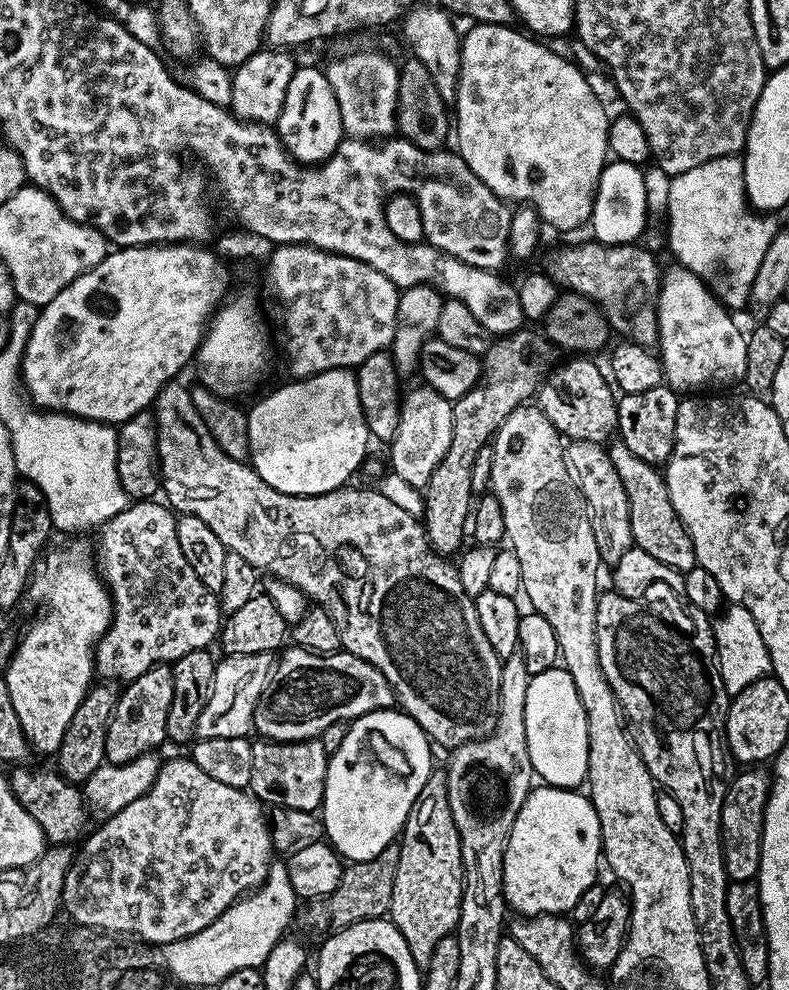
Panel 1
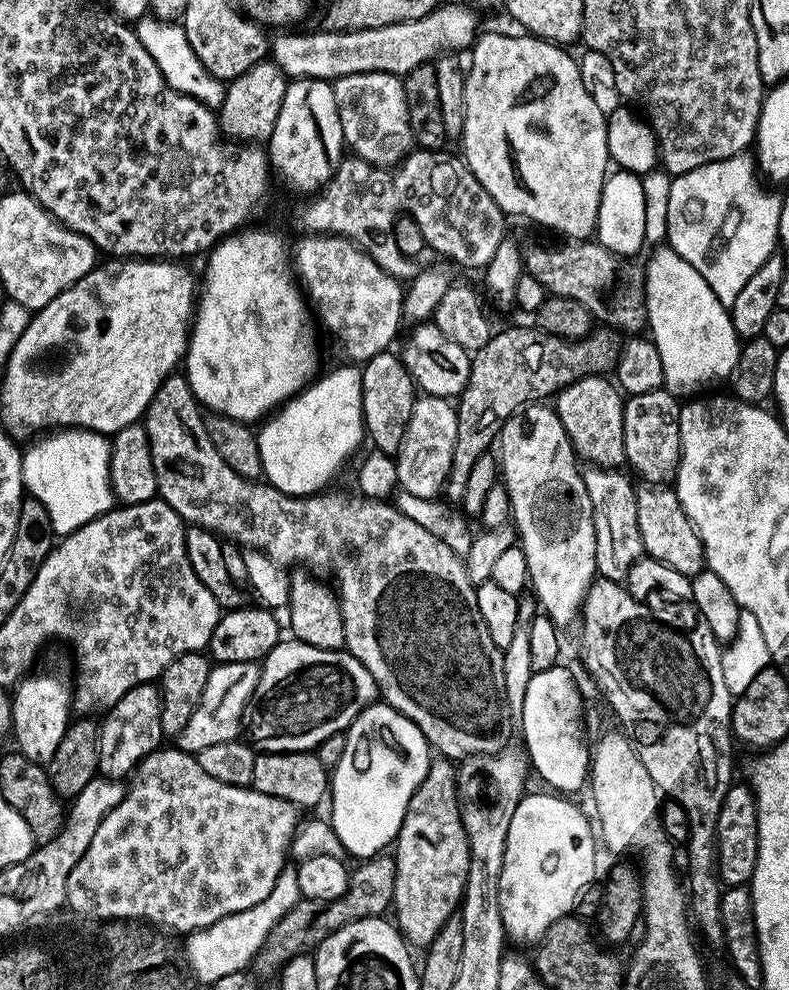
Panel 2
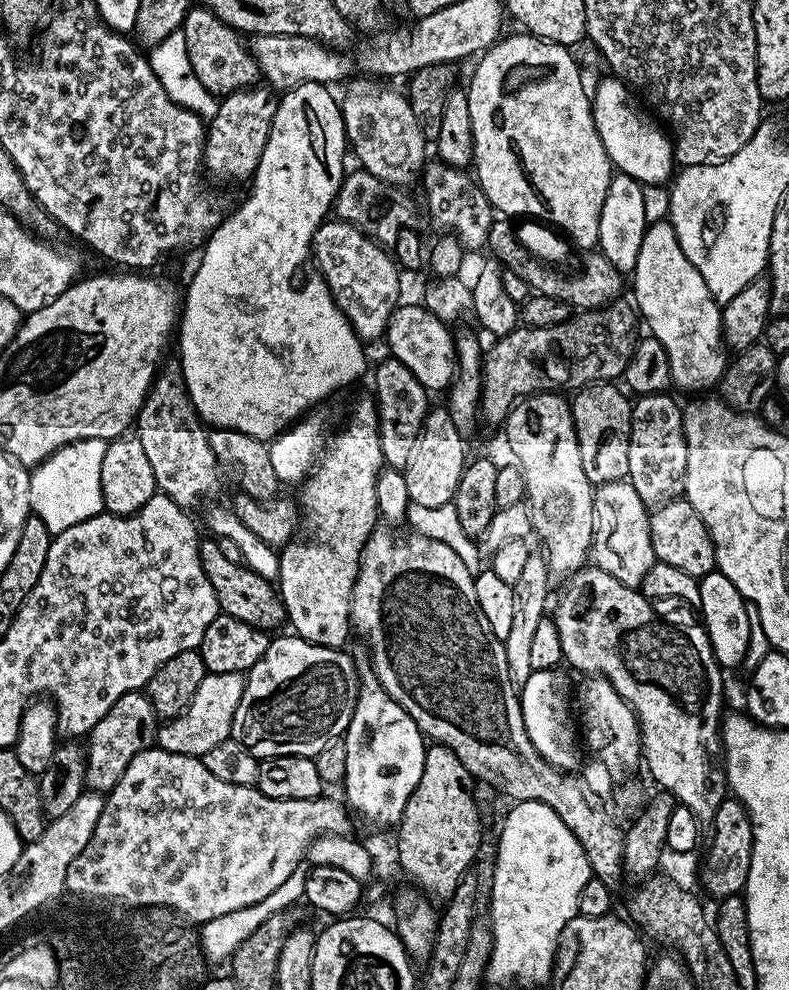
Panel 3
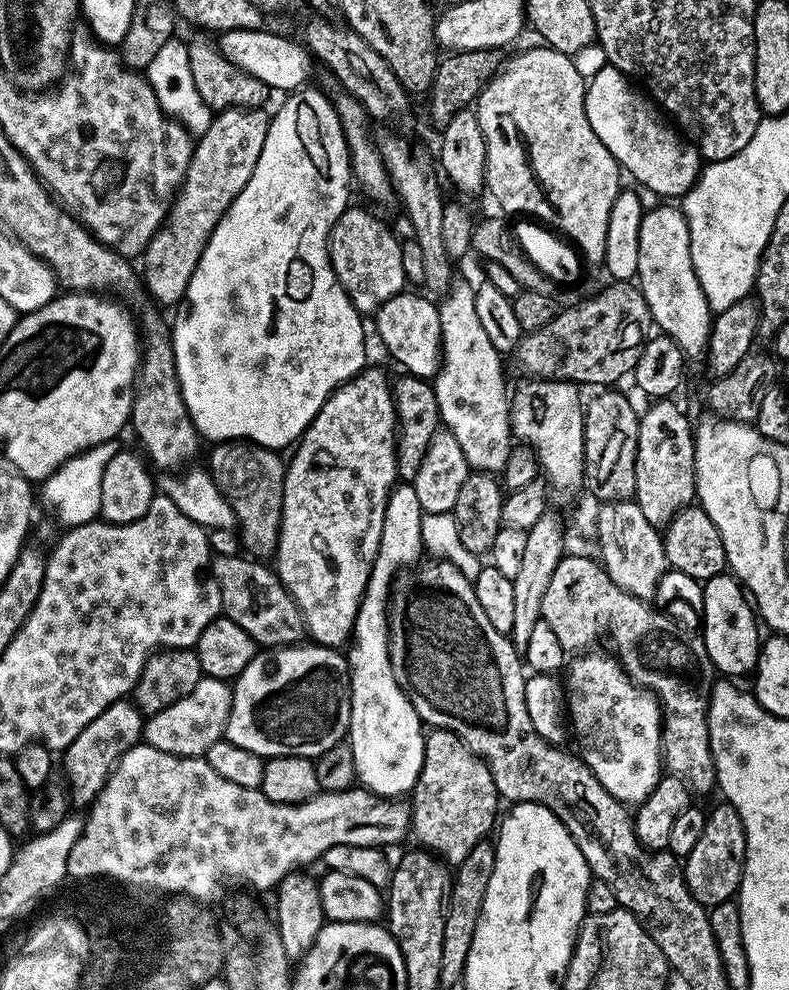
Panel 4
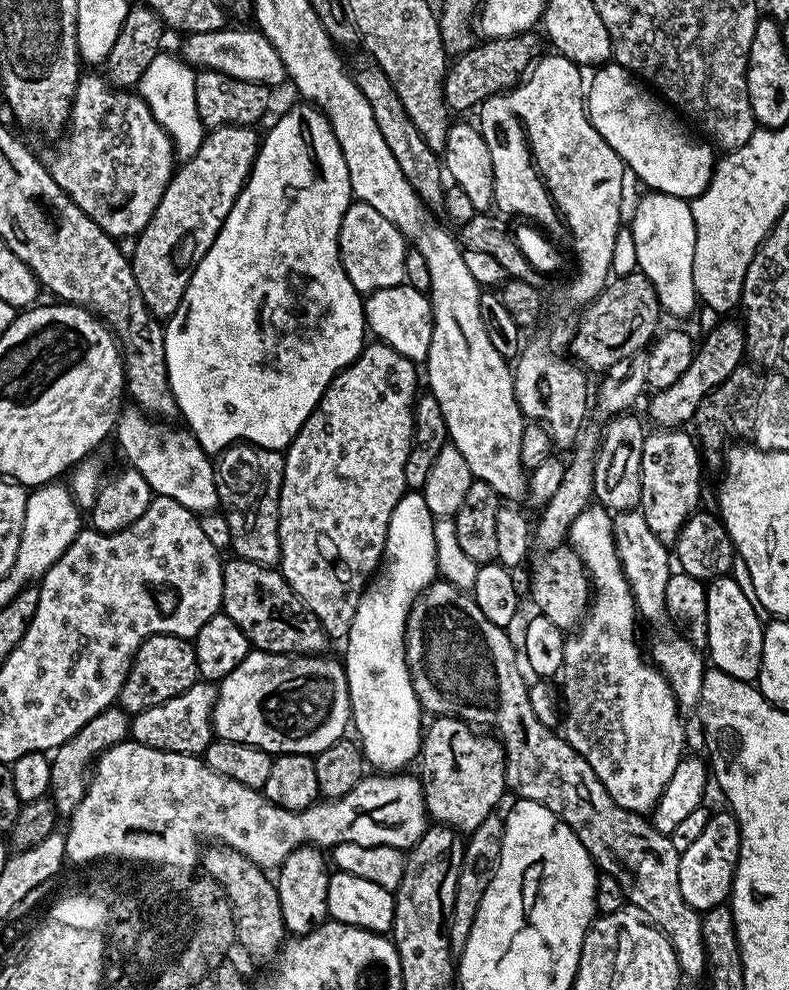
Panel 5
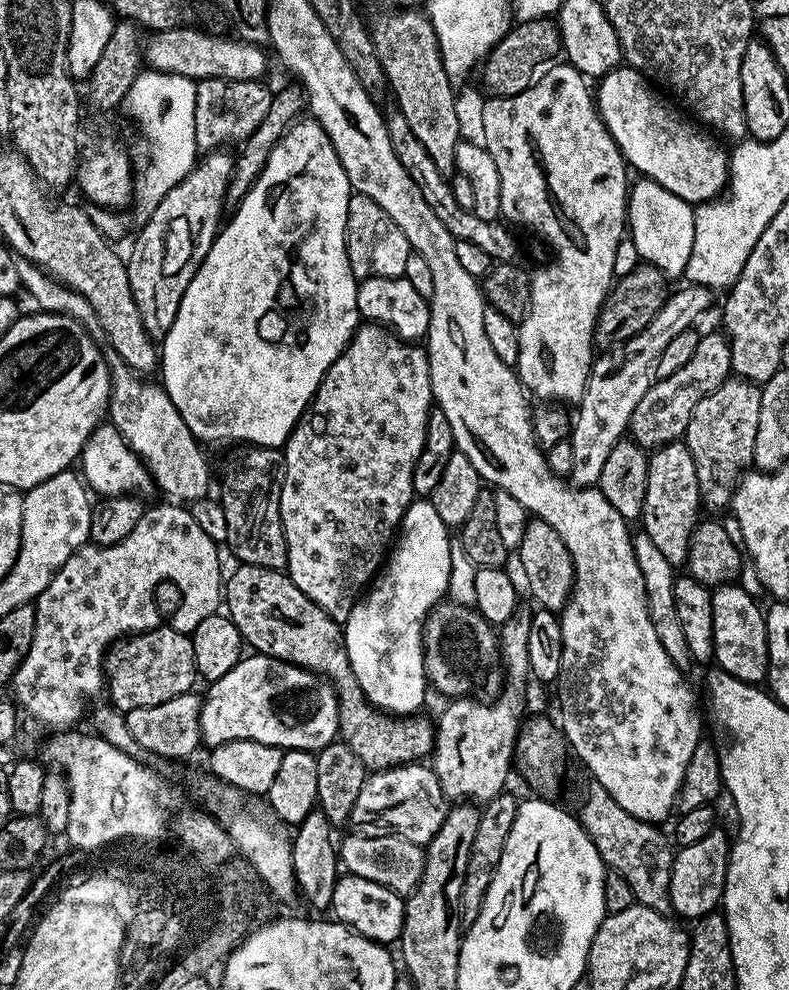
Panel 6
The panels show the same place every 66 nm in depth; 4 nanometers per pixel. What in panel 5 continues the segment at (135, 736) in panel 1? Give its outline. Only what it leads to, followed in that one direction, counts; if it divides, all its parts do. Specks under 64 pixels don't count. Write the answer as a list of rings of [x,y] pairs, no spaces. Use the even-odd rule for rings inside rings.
[[[113,706],[102,710],[102,714],[90,718],[90,722],[86,722],[86,726],[82,726],[82,730],[74,734],[74,738],[70,738],[63,746],[51,753],[50,799],[61,817],[71,818],[74,810],[78,810],[88,789],[90,773],[100,756],[115,744],[121,744],[123,740],[129,739],[129,736],[129,713],[119,706]]]

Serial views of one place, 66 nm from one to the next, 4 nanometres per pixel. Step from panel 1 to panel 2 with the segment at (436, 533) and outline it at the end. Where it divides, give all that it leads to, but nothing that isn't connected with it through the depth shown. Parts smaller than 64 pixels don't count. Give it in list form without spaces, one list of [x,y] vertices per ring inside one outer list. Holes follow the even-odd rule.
[[[532,326],[508,328],[492,335],[486,346],[472,356],[470,378],[455,405],[458,438],[454,438],[454,462],[444,482],[443,495],[452,502],[462,500],[474,462],[493,447],[505,422],[515,412],[529,402],[544,402],[555,397],[557,392],[584,376],[611,373],[620,357],[621,347],[621,333],[609,326],[593,327],[581,340],[569,341]]]

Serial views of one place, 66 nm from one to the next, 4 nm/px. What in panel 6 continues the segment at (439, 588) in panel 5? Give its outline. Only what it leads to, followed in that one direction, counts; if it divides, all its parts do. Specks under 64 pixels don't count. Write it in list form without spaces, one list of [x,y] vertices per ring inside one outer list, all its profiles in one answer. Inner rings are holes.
[[[441,602],[432,609],[424,622],[424,671],[428,674],[428,683],[433,689],[445,692],[448,698],[468,698],[473,695],[475,688],[485,684],[492,688],[502,680],[500,664],[500,645],[498,632],[489,624],[475,607],[458,605],[451,602]],[[589,783],[588,793],[580,804],[578,819],[586,834],[594,842],[600,859],[611,871],[622,874],[626,882],[630,882],[632,895],[648,908],[659,909],[668,904],[668,887],[672,877],[672,862],[674,848],[659,831],[657,825],[649,824],[646,820],[634,818],[601,784]],[[672,847],[672,848],[671,848]],[[662,904],[662,905],[660,905]]]

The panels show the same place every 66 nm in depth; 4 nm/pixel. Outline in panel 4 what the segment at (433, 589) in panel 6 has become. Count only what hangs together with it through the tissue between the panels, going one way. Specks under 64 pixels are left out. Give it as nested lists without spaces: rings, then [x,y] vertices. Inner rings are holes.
[[[402,482],[396,485],[388,496],[382,540],[356,615],[350,647],[346,652],[352,678],[352,716],[349,719],[346,740],[354,750],[356,779],[369,792],[385,798],[400,798],[411,793],[424,761],[425,729],[410,698],[394,678],[394,670],[388,657],[390,589],[397,573],[405,566],[415,565],[425,551],[422,516],[421,502],[411,483]]]

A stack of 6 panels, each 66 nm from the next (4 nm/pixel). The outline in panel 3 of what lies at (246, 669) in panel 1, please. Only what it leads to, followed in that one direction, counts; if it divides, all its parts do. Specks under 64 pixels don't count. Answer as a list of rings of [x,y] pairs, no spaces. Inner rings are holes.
[[[208,672],[202,678],[202,686],[194,690],[190,706],[182,714],[165,719],[156,729],[156,744],[174,754],[203,758],[218,742],[226,742],[232,734],[234,710],[242,702],[245,673],[218,674]]]

